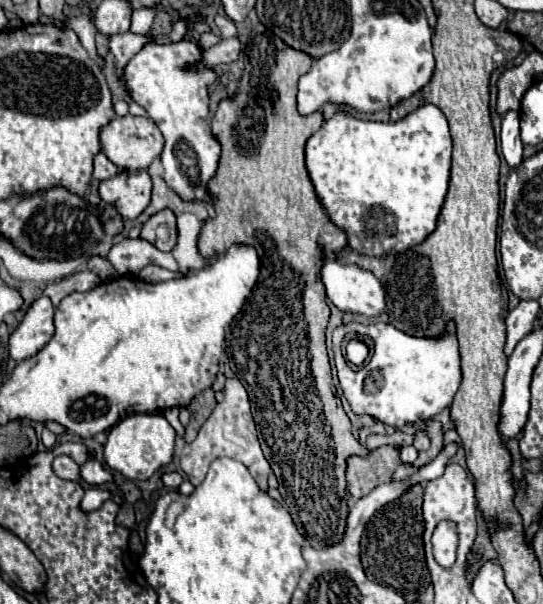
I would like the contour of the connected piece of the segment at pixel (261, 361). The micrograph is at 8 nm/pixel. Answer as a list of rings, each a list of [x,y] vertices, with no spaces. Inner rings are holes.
[[[261,23],[253,29],[251,39],[245,47],[245,73],[239,79],[239,87],[233,99],[223,99],[215,117],[211,119],[213,137],[221,145],[221,159],[215,175],[209,179],[209,201],[215,209],[215,217],[203,221],[199,233],[199,253],[209,261],[221,253],[227,253],[231,245],[255,247],[261,261],[261,273],[257,285],[243,305],[243,319],[237,319],[229,335],[229,367],[235,377],[247,389],[251,401],[251,413],[257,421],[261,449],[279,481],[279,493],[289,509],[293,523],[313,549],[323,549],[341,543],[347,527],[347,459],[353,455],[365,457],[369,451],[355,441],[351,433],[351,421],[345,415],[341,401],[335,393],[331,381],[329,359],[325,351],[325,329],[329,323],[329,307],[325,303],[327,295],[321,281],[321,267],[325,255],[339,253],[347,245],[347,237],[341,229],[335,229],[323,207],[319,205],[315,191],[311,189],[311,179],[307,177],[303,149],[305,141],[321,127],[321,113],[311,117],[301,117],[295,109],[297,81],[311,67],[311,57],[307,53],[293,51],[283,45]],[[271,87],[279,89],[279,101],[273,107],[269,103]]]

